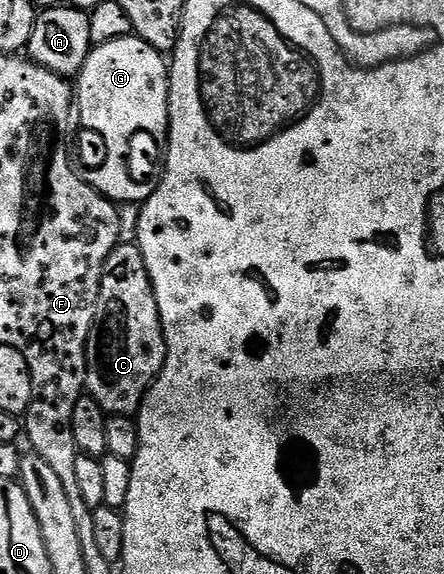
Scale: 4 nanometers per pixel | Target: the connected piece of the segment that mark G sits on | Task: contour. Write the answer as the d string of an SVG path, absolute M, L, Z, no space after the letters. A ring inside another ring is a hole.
M133 35L96 44L93 50L89 52L87 61L81 66L81 72L75 76L75 115L76 118L81 118L81 127L85 130L81 135L82 141L90 143L93 147L101 146L101 159L97 159L97 151L93 147L85 147L81 151L82 164L80 163L80 166L82 168L84 168L83 166L86 167L86 171L83 171L85 182L92 185L100 195L107 196L108 199L113 200L118 205L124 205L124 203L140 205L146 199L149 199L151 193L155 193L162 175L165 174L165 153L169 149L169 68L166 56L155 50L147 41Z

